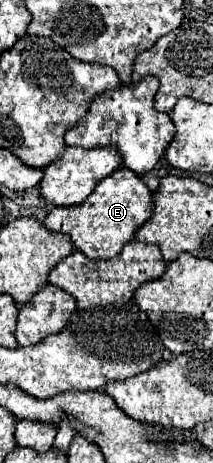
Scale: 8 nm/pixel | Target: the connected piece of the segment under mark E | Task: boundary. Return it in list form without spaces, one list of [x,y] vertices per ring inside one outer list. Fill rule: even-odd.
[[[118,168],[106,180],[102,180],[96,186],[96,190],[82,204],[74,204],[74,206],[54,206],[48,212],[48,216],[44,220],[44,226],[48,230],[52,230],[52,232],[66,232],[66,234],[70,234],[74,246],[80,252],[84,252],[88,258],[92,258],[92,260],[106,260],[106,258],[116,256],[122,250],[122,246],[134,238],[138,226],[142,226],[142,222],[146,222],[150,218],[150,214],[152,214],[152,192],[148,190],[148,186],[132,170]]]

